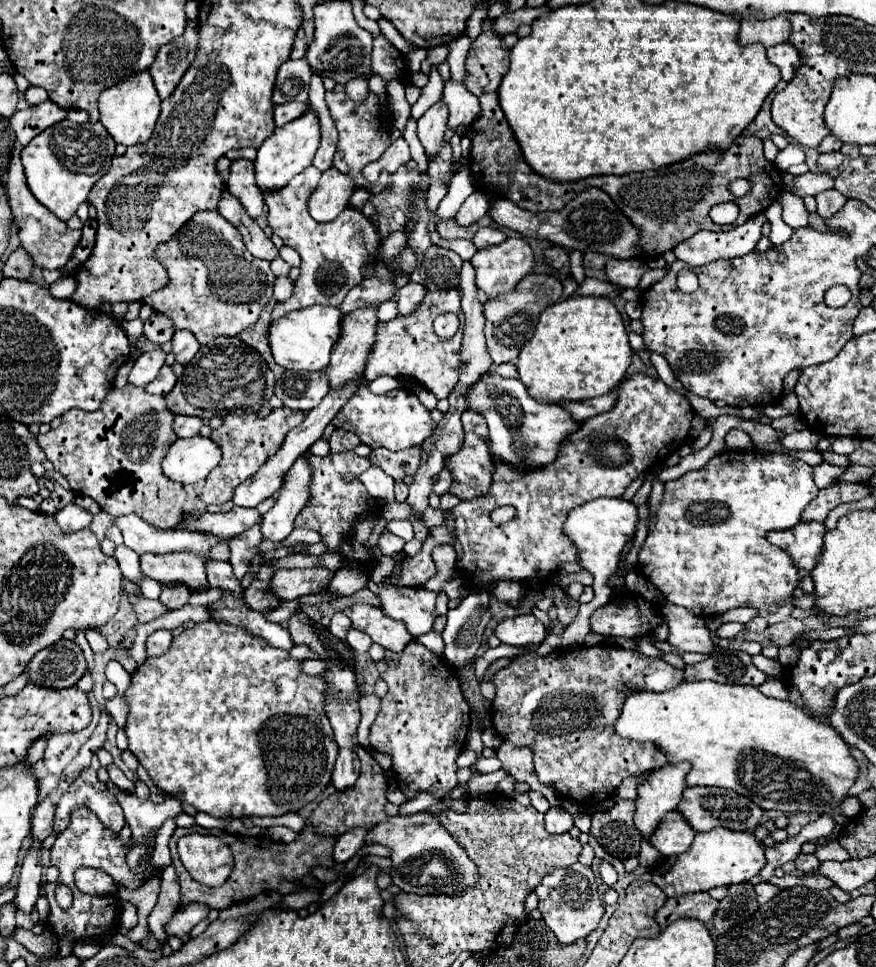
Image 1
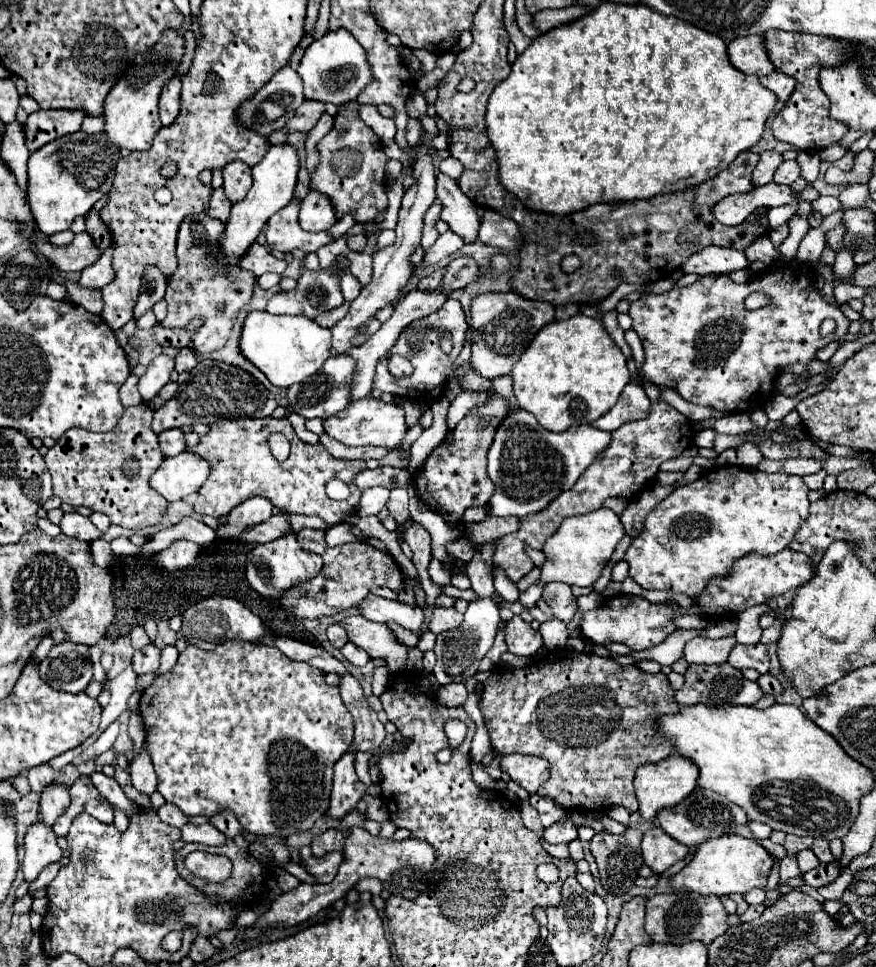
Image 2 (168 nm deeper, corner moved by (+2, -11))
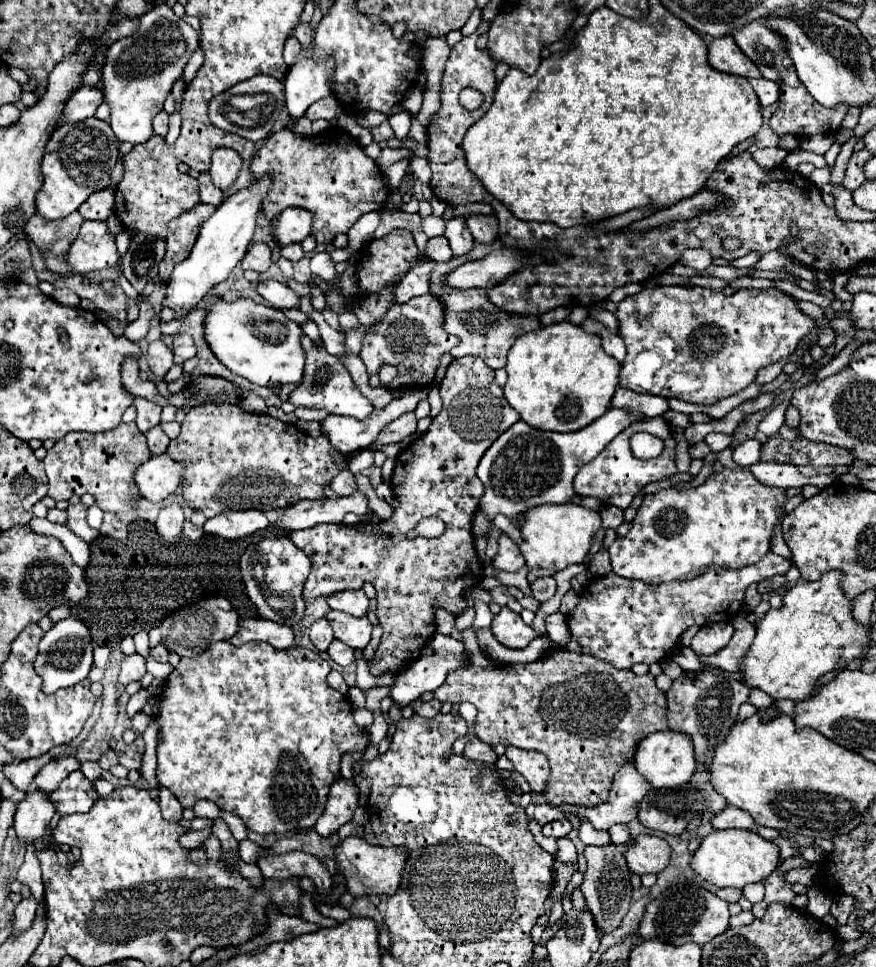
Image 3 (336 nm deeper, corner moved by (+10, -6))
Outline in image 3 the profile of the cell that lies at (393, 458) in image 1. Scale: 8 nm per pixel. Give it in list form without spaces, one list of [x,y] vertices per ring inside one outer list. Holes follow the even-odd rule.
[[[341,470],[333,482],[331,482],[331,490],[339,496],[349,496],[357,492],[357,482],[355,482],[355,474],[351,470]]]

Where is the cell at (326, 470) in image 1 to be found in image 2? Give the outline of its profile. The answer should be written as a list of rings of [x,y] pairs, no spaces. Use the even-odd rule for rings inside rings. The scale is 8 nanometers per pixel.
[[[221,419],[217,423],[209,425],[209,433],[199,437],[199,443],[195,447],[187,447],[187,451],[197,453],[211,465],[211,475],[205,481],[205,485],[199,489],[199,497],[195,501],[195,511],[199,515],[211,515],[211,517],[223,517],[227,515],[237,503],[243,503],[245,499],[253,495],[261,495],[269,499],[273,506],[287,513],[301,513],[301,515],[317,515],[329,523],[329,527],[343,521],[343,515],[349,509],[355,509],[361,497],[361,491],[355,487],[353,479],[359,471],[365,469],[365,461],[343,461],[333,459],[329,451],[321,443],[309,445],[303,443],[291,423],[287,419]],[[271,433],[283,433],[289,437],[291,443],[291,455],[285,461],[273,459],[269,451],[267,437]],[[331,479],[341,479],[351,487],[351,495],[345,501],[333,501],[325,493],[325,485]]]

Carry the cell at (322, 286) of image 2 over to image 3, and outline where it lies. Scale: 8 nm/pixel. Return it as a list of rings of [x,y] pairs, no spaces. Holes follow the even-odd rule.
[[[267,280],[267,282],[259,282],[257,292],[265,298],[265,302],[273,308],[299,308],[301,300],[297,294],[291,294],[291,288],[277,282],[277,280]]]

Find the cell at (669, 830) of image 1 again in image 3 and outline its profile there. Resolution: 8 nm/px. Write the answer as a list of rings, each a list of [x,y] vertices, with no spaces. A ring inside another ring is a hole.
[[[639,834],[631,844],[625,854],[629,870],[643,876],[647,872],[661,872],[671,858],[671,846],[657,836],[649,834]]]

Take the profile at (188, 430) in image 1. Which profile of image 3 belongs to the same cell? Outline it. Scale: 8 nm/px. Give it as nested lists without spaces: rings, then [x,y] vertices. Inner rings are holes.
[[[161,426],[151,428],[145,436],[147,436],[147,444],[149,444],[151,454],[163,454],[163,452],[167,450],[169,438],[167,438],[167,434],[161,430]]]

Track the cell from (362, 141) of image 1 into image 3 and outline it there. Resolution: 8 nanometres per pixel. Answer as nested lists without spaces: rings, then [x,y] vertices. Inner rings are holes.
[[[339,128],[317,136],[299,136],[291,130],[279,130],[255,152],[251,172],[255,178],[273,174],[273,190],[265,198],[263,214],[271,218],[289,206],[313,212],[311,234],[317,242],[331,242],[335,234],[347,232],[361,214],[381,210],[389,196],[379,166],[351,134]]]

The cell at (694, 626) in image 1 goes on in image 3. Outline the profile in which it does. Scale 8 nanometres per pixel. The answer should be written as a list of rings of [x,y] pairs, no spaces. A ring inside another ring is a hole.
[[[717,622],[713,626],[703,626],[691,640],[691,650],[697,656],[713,656],[729,644],[733,632],[735,628],[729,622]]]

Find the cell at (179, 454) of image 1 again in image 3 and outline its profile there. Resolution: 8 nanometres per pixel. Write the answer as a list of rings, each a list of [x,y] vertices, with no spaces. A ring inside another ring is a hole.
[[[169,454],[151,456],[149,462],[141,464],[135,472],[135,482],[143,498],[161,502],[175,494],[185,472],[185,462],[173,460]]]

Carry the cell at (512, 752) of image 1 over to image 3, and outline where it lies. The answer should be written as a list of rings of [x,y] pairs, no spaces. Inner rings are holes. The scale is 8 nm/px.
[[[507,748],[505,756],[513,762],[513,770],[517,770],[531,786],[533,792],[543,792],[547,776],[549,776],[549,760],[545,754],[535,750],[521,750],[521,748]]]

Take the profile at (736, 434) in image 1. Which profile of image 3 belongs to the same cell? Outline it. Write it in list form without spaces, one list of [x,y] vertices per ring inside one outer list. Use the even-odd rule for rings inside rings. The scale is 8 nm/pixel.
[[[745,440],[733,448],[733,462],[741,468],[749,468],[753,462],[759,462],[761,444],[757,440]]]

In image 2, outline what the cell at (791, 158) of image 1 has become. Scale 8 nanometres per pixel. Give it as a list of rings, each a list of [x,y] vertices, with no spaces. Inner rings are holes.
[[[799,151],[799,157],[797,157],[799,165],[801,165],[801,177],[807,181],[807,183],[813,183],[819,175],[819,153],[817,151]]]

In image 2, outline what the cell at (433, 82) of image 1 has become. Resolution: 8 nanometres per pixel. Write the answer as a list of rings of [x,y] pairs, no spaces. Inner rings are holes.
[[[409,119],[407,127],[405,127],[405,141],[407,141],[407,145],[409,145],[411,149],[413,149],[415,145],[417,145],[417,141],[419,141],[419,135],[421,135],[421,131],[423,131],[421,123],[419,123],[417,119]]]

